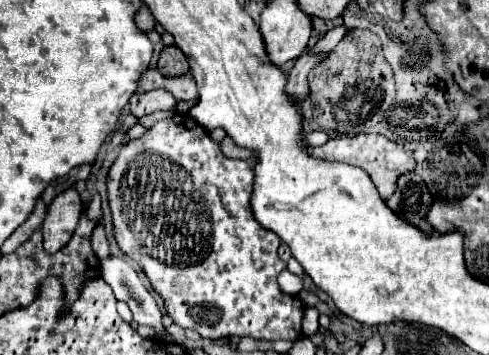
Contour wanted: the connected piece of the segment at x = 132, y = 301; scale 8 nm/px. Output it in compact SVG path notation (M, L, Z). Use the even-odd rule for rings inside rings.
M108 257L100 263L104 281L112 287L118 301L126 301L138 325L148 325L154 329L154 337L160 339L164 333L162 313L154 301L154 297L146 291L142 281L138 279L132 265L122 261L120 257Z

